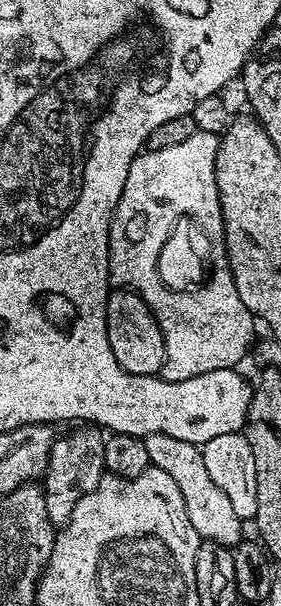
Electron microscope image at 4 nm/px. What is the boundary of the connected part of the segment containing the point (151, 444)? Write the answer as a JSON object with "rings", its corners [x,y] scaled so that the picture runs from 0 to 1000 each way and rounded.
{"rings":[[[580,715],[520,718],[512,729],[534,766],[580,774],[580,781],[598,781],[623,792],[623,800],[637,800],[651,814],[651,833],[665,840],[680,866],[694,866],[694,880],[708,880],[719,891],[819,906],[861,894],[865,860],[836,847],[794,807],[765,800],[765,794],[751,794],[751,785],[737,782],[737,767],[722,767],[712,736],[680,728],[633,728],[626,721],[594,721]]]}

